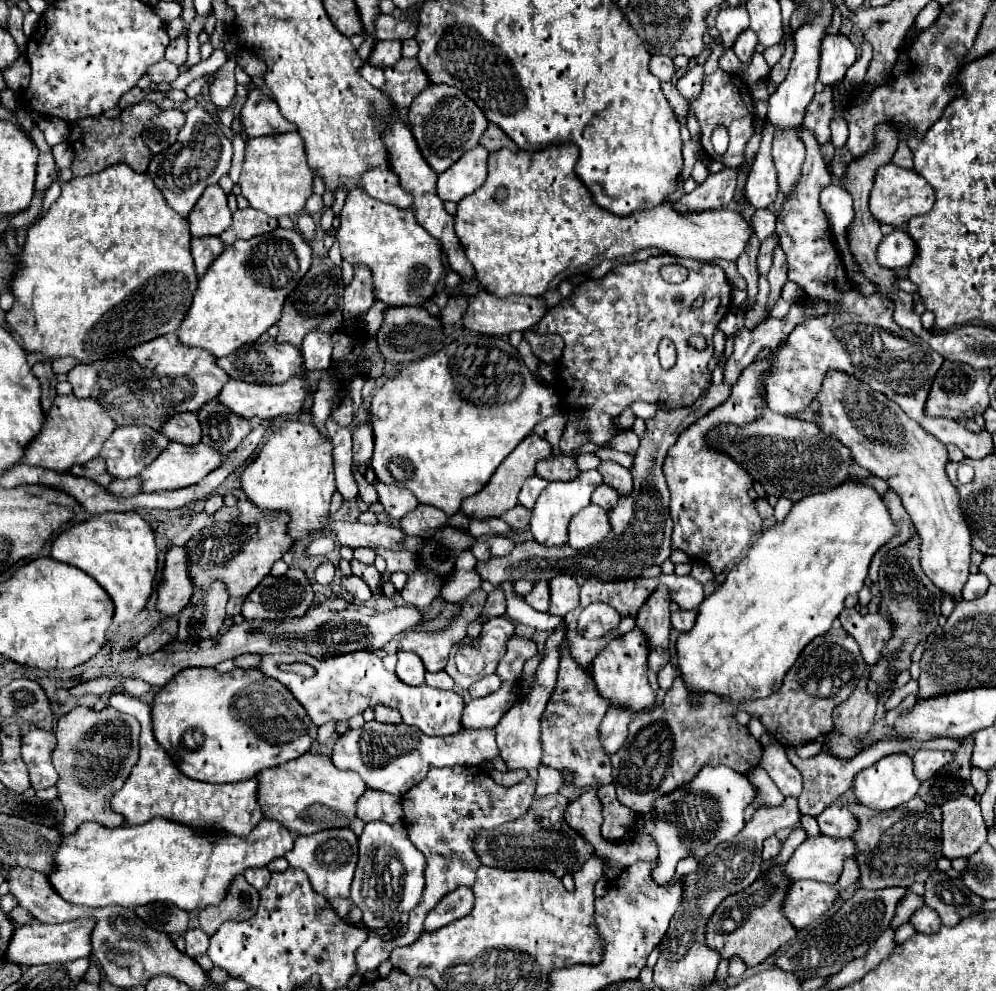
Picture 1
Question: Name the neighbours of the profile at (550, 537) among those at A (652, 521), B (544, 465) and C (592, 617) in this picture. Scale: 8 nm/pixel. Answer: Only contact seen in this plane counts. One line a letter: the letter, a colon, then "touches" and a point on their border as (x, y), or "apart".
A: touches (546, 545)
B: touches (564, 481)
C: apart

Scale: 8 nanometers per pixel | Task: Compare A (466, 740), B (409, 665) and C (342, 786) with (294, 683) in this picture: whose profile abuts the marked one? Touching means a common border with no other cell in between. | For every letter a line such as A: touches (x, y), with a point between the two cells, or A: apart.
A: touches (430, 734)
B: touches (405, 682)
C: apart

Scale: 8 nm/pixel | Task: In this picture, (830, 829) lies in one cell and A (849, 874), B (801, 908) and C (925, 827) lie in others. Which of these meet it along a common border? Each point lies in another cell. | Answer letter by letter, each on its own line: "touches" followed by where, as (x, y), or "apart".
A: apart
B: apart
C: touches (853, 817)

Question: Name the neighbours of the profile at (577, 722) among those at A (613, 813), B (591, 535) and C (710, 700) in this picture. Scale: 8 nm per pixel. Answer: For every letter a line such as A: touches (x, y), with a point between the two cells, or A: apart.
A: touches (605, 784)
B: apart
C: touches (611, 769)

